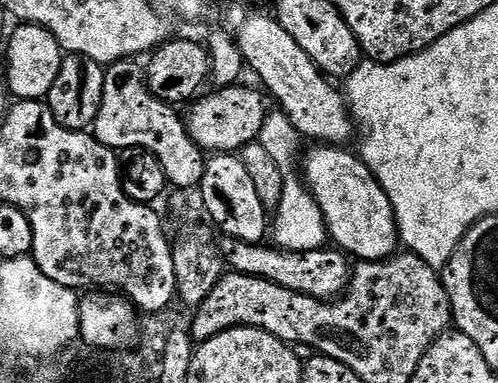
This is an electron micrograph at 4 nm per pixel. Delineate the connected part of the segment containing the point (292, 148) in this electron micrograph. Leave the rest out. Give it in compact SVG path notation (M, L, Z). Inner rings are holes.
M272 109L269 110L266 121L262 125L258 141L274 157L285 179L285 191L280 208L274 213L275 246L283 247L285 251L309 251L325 246L329 242L330 234L327 224L324 223L324 214L298 170L298 164L302 159L302 151L300 155L300 143L302 144L300 131L288 120L288 116L283 111Z

